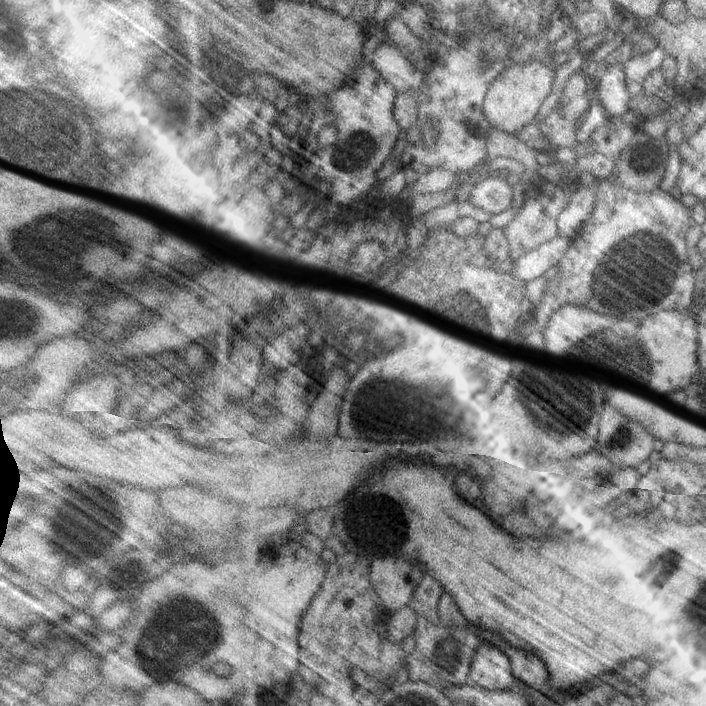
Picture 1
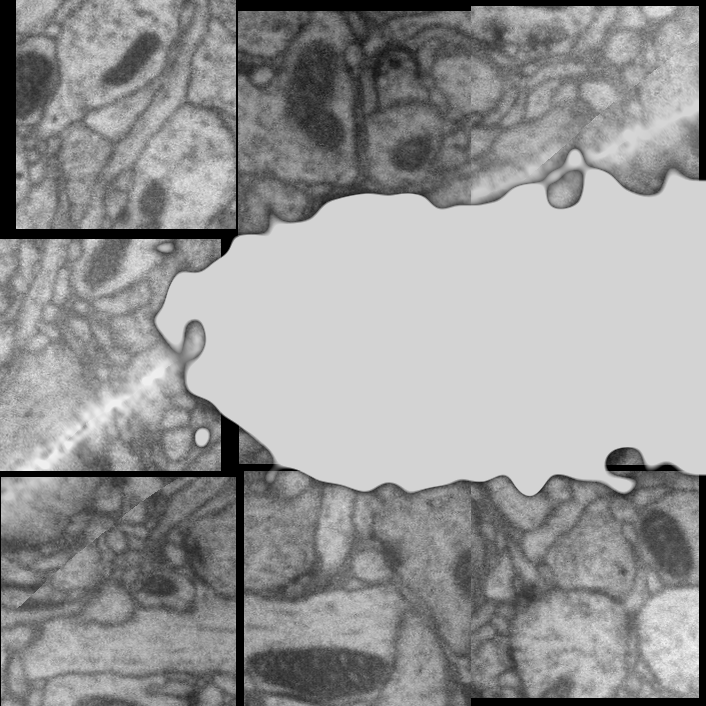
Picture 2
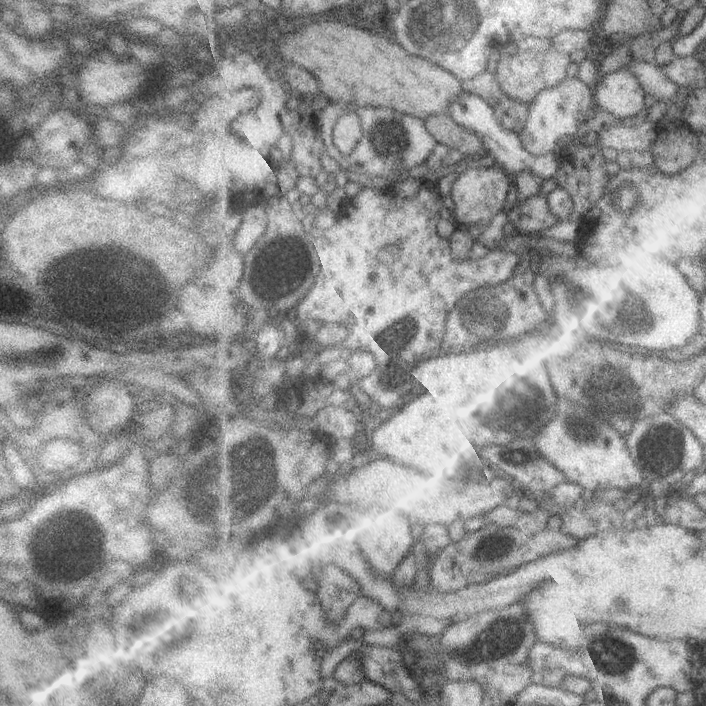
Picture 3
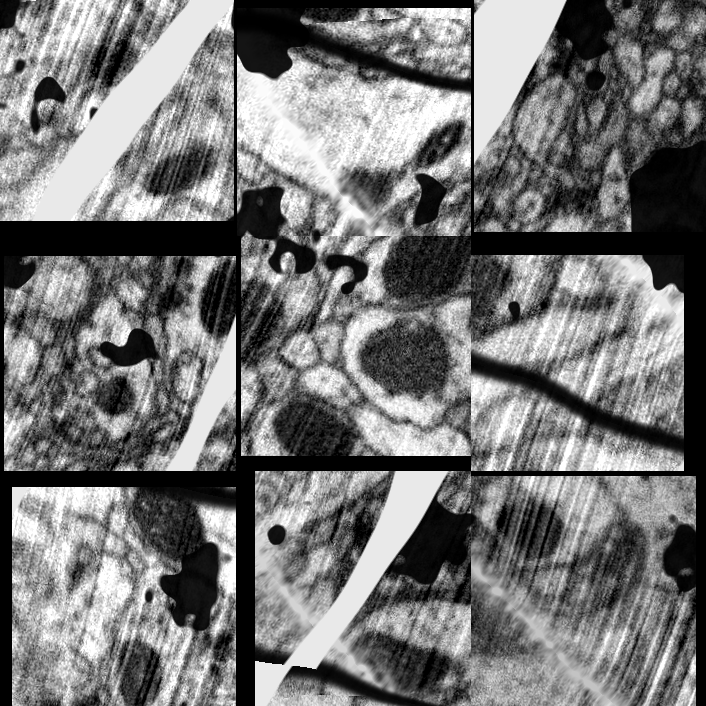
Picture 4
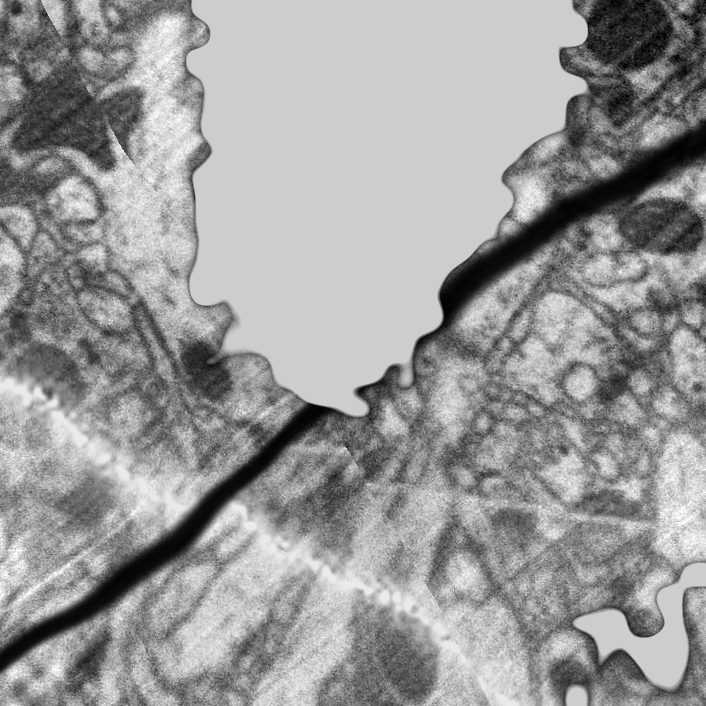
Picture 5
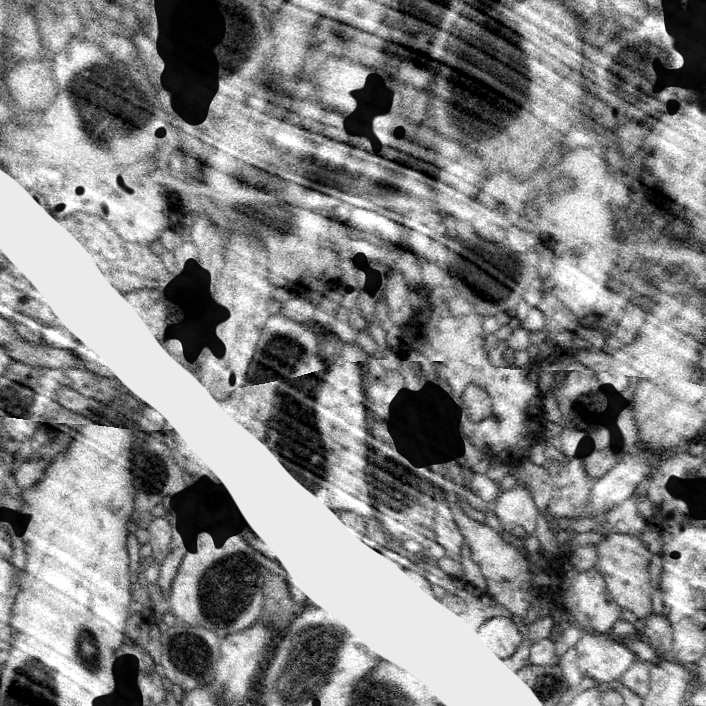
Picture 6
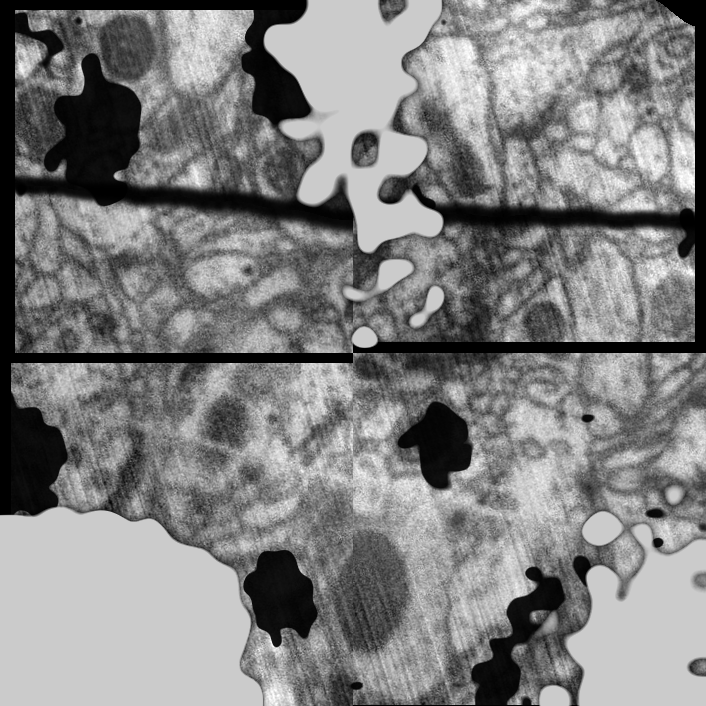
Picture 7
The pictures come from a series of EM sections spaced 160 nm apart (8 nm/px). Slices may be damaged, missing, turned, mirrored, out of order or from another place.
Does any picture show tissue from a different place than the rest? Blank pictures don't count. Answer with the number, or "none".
2

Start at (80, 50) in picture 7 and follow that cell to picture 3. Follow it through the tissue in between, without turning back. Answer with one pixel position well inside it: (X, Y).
(554, 697)

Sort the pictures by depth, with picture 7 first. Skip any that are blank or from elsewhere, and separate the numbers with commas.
7, 3, 6, 1, 4, 5

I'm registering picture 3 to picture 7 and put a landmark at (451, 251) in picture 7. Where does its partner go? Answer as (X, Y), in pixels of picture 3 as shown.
(426, 257)

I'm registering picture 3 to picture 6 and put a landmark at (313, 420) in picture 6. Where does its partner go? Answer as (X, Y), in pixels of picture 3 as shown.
(446, 432)

